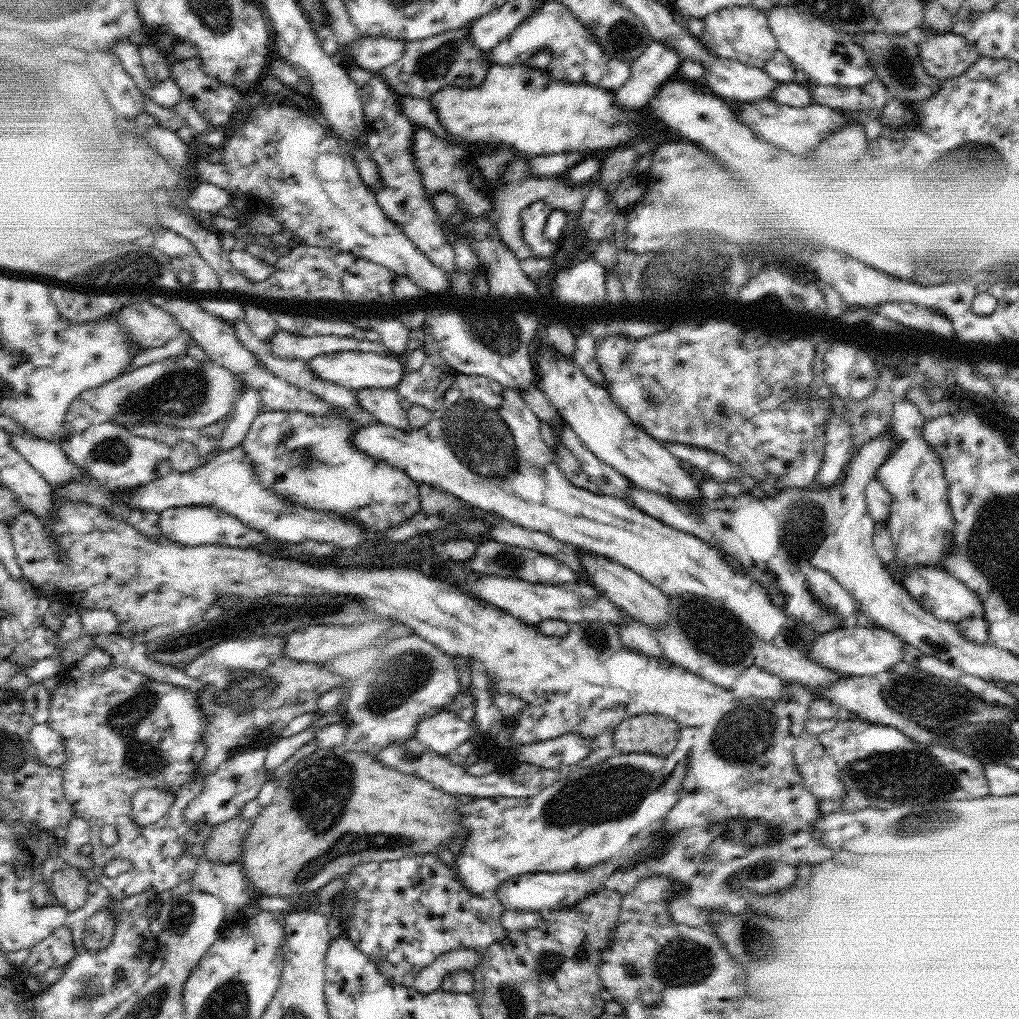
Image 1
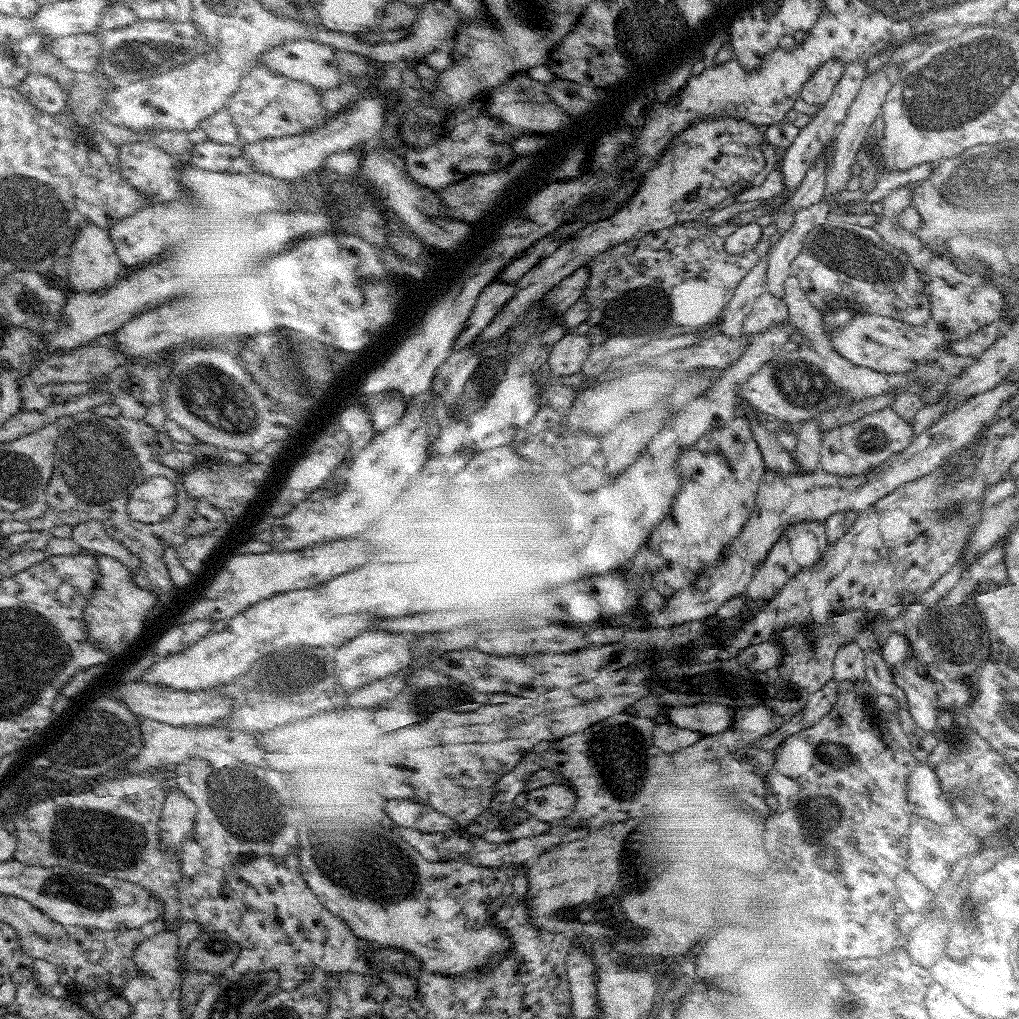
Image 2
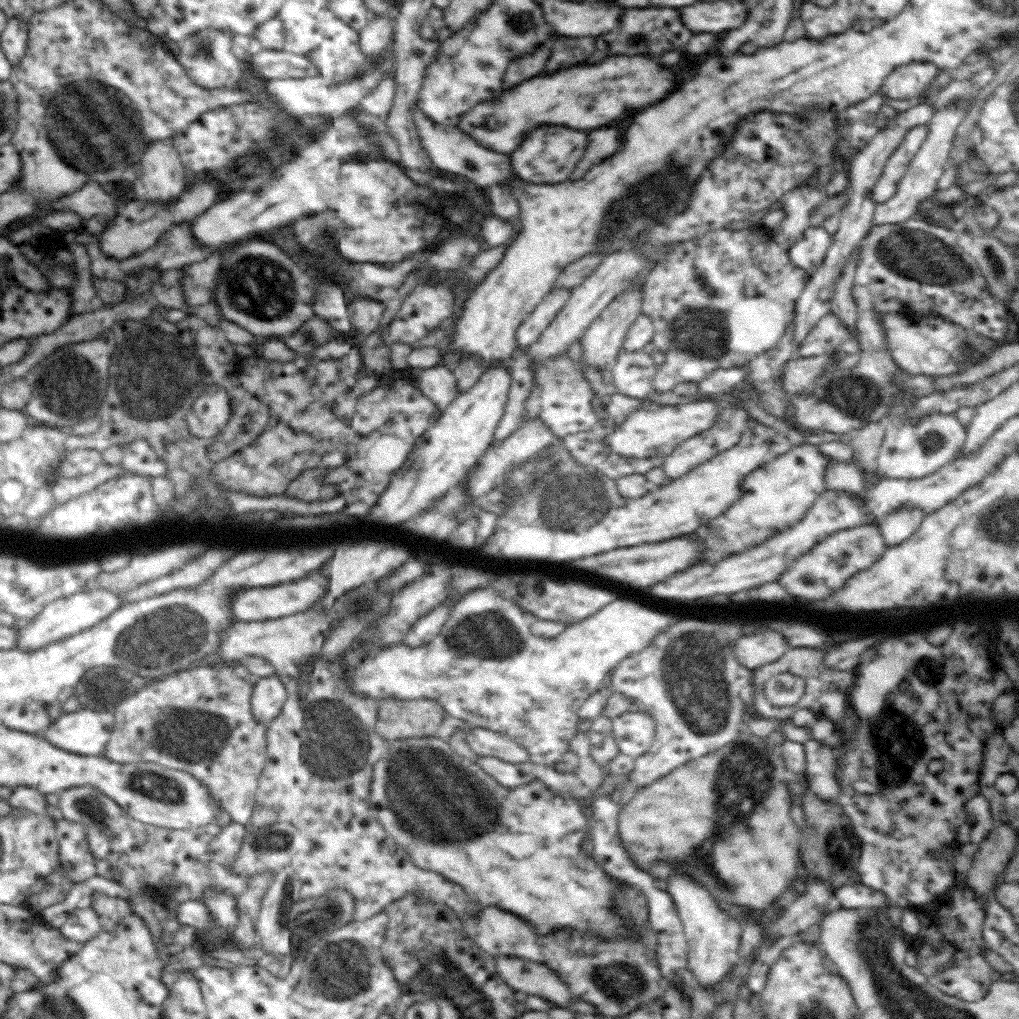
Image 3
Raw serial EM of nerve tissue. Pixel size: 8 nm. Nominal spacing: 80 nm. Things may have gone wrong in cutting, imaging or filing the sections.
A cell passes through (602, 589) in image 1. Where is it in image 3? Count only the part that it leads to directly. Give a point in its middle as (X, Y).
(316, 819)

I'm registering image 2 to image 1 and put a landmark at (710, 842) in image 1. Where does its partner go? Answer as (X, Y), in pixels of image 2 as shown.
(269, 918)

